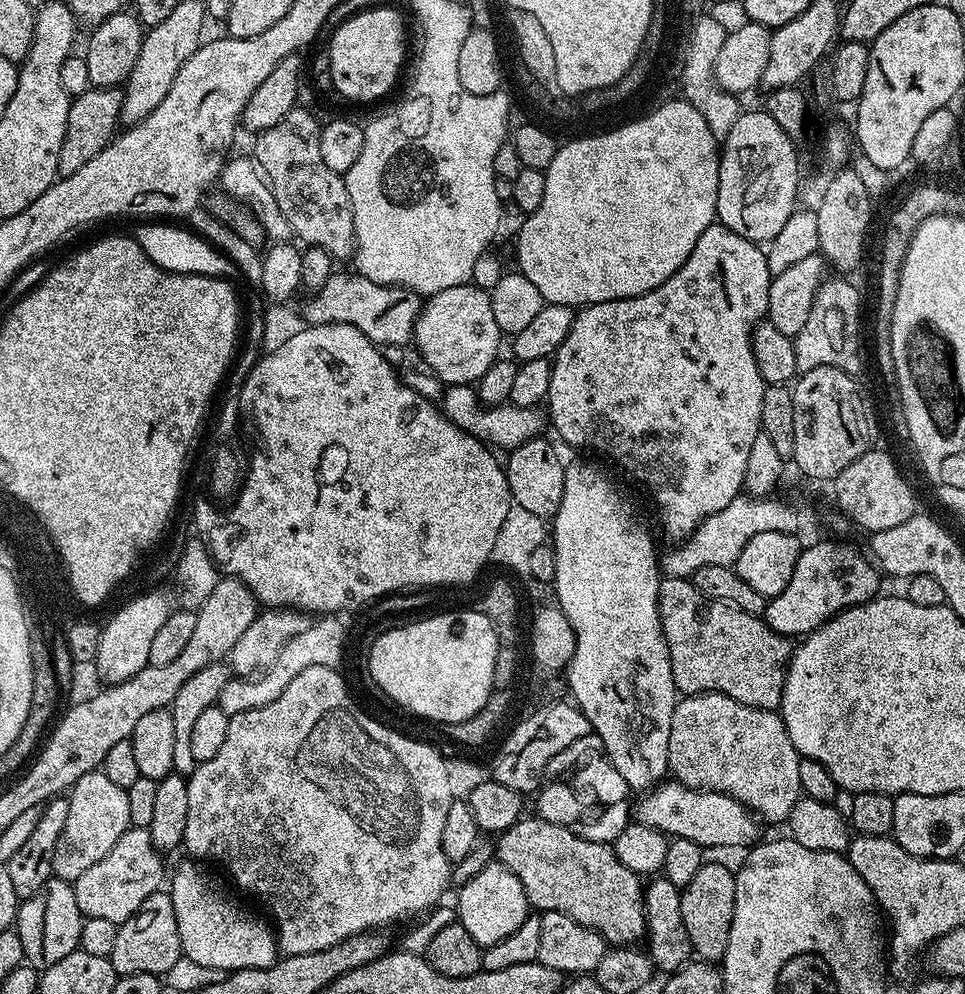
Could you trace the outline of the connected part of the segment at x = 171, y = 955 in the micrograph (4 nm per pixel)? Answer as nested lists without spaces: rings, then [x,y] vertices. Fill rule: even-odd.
[[[167,891],[150,894],[136,913],[118,927],[118,938],[110,957],[117,977],[130,974],[154,974],[163,977],[179,960],[182,960],[178,918],[174,914],[174,902]]]

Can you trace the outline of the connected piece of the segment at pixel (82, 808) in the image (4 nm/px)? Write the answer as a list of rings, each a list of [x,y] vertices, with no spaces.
[[[102,770],[87,772],[78,778],[66,796],[70,806],[66,818],[66,827],[62,829],[62,835],[58,838],[58,846],[54,849],[54,862],[52,863],[52,875],[58,880],[74,882],[98,858],[106,858],[110,850],[114,850],[114,842],[126,834],[130,827],[130,802],[128,790],[122,786],[114,786],[110,778]]]

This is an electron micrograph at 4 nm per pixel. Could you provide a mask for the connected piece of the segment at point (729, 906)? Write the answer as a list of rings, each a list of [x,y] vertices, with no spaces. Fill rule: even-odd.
[[[704,863],[681,891],[680,905],[682,922],[686,922],[686,934],[690,934],[693,953],[704,962],[723,961],[730,942],[730,926],[736,905],[736,872],[724,864]]]

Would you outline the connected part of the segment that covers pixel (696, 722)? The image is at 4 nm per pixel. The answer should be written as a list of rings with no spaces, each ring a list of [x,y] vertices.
[[[703,692],[701,696],[684,696],[676,701],[674,718],[670,722],[668,771],[679,783],[685,784],[688,788],[707,790],[712,794],[724,792],[725,795],[732,797],[733,800],[744,805],[749,813],[755,814],[761,821],[769,820],[770,823],[776,824],[780,820],[781,823],[787,821],[790,810],[794,810],[794,806],[802,798],[800,783],[798,782],[798,766],[800,765],[801,759],[800,753],[796,751],[796,747],[790,742],[790,736],[786,734],[783,720],[780,719],[775,711],[767,708],[751,708],[742,702],[734,702],[734,698],[723,696],[720,692]]]

